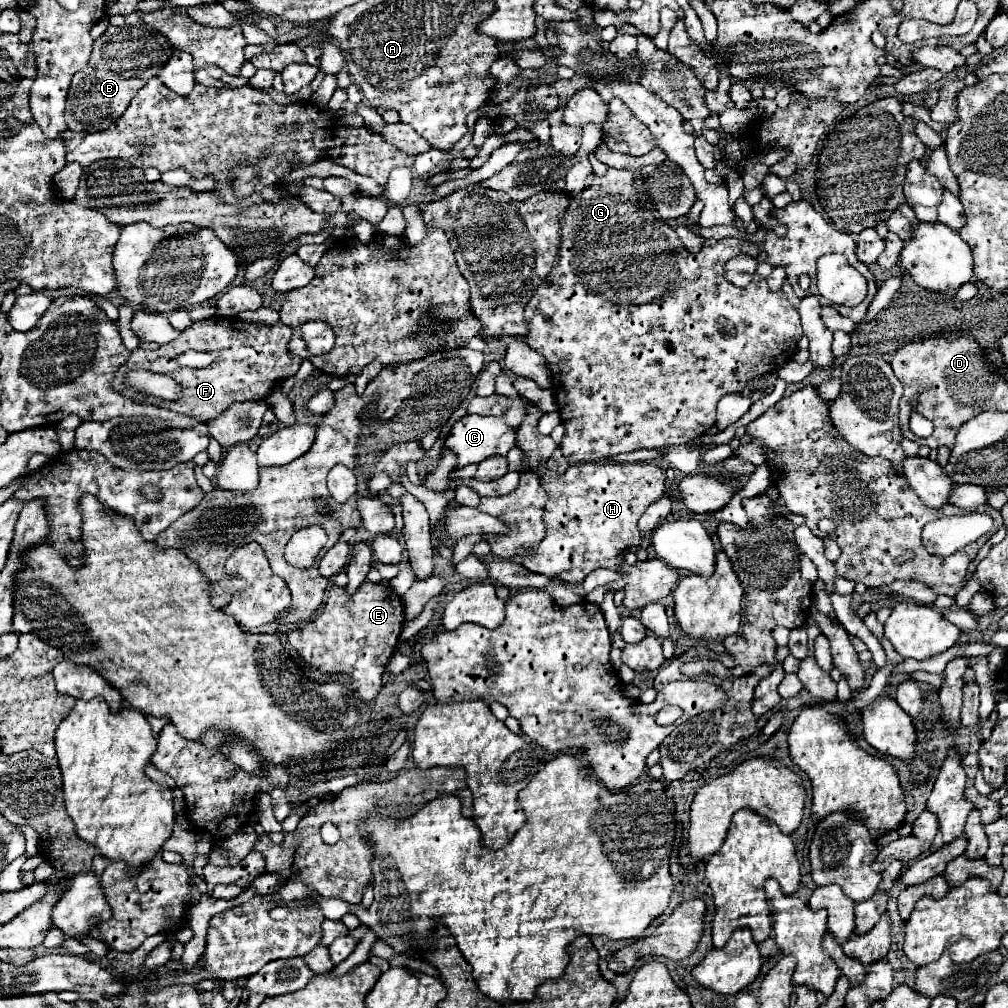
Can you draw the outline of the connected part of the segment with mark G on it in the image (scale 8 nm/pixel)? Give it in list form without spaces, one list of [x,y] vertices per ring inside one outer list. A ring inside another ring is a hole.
[[[609,169],[605,177],[595,177],[591,187],[583,189],[579,195],[573,197],[573,205],[567,209],[565,217],[561,219],[561,249],[559,249],[559,259],[553,271],[545,277],[545,283],[537,287],[533,297],[529,299],[525,307],[525,319],[529,323],[529,335],[527,343],[539,351],[553,375],[553,395],[559,405],[561,421],[565,425],[565,437],[561,441],[561,451],[567,457],[569,463],[581,463],[581,461],[599,461],[607,459],[619,453],[631,453],[637,449],[649,449],[649,447],[671,447],[671,445],[685,445],[697,437],[701,437],[707,427],[715,423],[715,407],[717,401],[727,395],[727,393],[739,393],[747,385],[749,379],[769,373],[769,371],[779,371],[787,361],[797,351],[797,339],[801,337],[801,321],[797,309],[787,301],[783,293],[771,293],[767,289],[767,283],[763,277],[755,273],[753,281],[747,287],[737,287],[725,279],[725,263],[733,255],[757,255],[755,243],[743,241],[743,239],[705,239],[703,247],[697,253],[691,253],[681,239],[677,237],[675,229],[669,227],[667,223],[649,217],[645,201],[639,201],[637,191],[635,191],[635,173],[625,171],[625,169]]]

